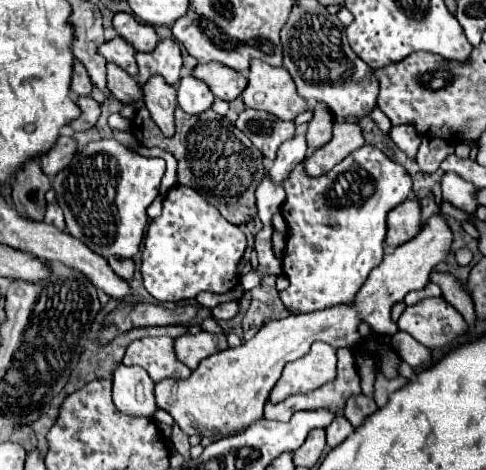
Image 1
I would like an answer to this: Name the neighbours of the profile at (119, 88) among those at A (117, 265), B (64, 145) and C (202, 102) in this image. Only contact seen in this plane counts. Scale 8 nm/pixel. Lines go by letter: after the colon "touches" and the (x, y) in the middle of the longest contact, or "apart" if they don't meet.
A: apart
B: apart
C: apart

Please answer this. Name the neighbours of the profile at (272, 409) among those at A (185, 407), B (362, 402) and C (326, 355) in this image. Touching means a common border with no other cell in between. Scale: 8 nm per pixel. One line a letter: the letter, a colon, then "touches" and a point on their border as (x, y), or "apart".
A: touches (347, 348)
B: touches (347, 399)
C: touches (313, 389)

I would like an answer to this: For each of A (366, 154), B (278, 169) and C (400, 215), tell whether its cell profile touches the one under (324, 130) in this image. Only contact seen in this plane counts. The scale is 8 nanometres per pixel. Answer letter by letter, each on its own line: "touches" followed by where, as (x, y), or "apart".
A: apart
B: touches (306, 141)
C: apart

